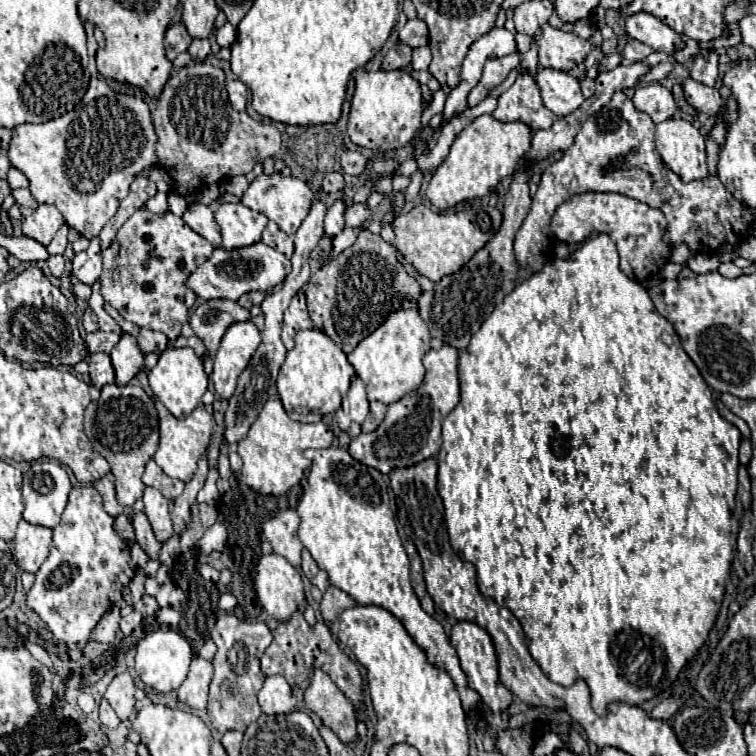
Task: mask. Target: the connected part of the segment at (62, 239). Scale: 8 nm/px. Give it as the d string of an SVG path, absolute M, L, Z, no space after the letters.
M63 224L61 226L61 232L51 240L51 244L47 246L47 252L49 254L63 254L65 252L65 246L67 246L67 230L69 230L69 226L67 224Z

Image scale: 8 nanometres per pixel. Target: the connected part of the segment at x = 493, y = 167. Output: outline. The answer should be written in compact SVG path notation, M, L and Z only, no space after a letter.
M483 114L465 128L451 146L451 152L443 164L435 170L429 182L429 200L439 210L447 210L463 200L485 198L499 190L507 178L517 170L523 154L529 152L533 140L533 130L523 122L499 122L491 114Z

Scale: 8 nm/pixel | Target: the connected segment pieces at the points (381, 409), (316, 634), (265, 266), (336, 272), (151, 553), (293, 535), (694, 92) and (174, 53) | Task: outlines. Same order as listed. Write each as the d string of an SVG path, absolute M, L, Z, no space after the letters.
M371 402L371 412L369 412L369 416L365 418L365 422L361 426L363 432L373 432L383 422L385 412L387 412L387 406L383 402Z
M297 610L287 622L279 622L279 626L273 630L273 642L261 656L261 670L265 676L281 674L291 686L305 690L309 686L311 668L321 668L323 672L327 672L329 678L339 686L339 690L355 706L357 718L361 722L367 722L367 714L363 708L363 680L361 680L357 664L345 652L341 652L341 648L337 646L325 622L317 622L315 626L309 626L303 618L303 612Z
M257 242L237 250L215 248L211 258L203 262L203 266L199 266L195 274L191 274L191 278L187 280L187 286L191 286L195 294L203 300L211 300L211 298L237 300L241 294L247 294L247 292L257 292L257 290L271 292L277 284L281 284L287 278L289 272L291 272L291 262L283 258L283 254L279 254L277 250L273 250L263 242Z
M365 228L359 232L351 248L343 250L339 256L329 260L329 264L315 270L305 288L313 326L341 344L345 354L371 334L403 298L417 300L419 294L421 288L417 280L397 262L397 250L379 234L371 234Z
M135 512L133 514L133 528L135 528L135 536L137 536L137 544L147 552L149 558L155 558L161 544L155 540L151 524L145 516L145 512Z
M279 510L273 518L263 522L263 536L271 542L275 554L287 558L295 568L301 564L303 544L297 538L299 516L295 510Z
M689 76L683 80L683 90L685 90L685 100L693 108L697 108L697 110L701 110L705 114L715 116L719 112L721 104L723 104L723 100L721 100L721 96L719 96L719 92L715 88L709 88L709 86L701 84L701 82L695 82Z
M181 22L171 24L167 34L165 34L165 56L169 60L175 60L181 52L187 52L191 42L193 42L193 38L191 38L191 34L187 32L187 28Z

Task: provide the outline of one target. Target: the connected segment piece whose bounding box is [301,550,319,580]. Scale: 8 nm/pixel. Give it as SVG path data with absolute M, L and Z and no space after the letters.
M303 550L303 564L301 564L301 570L303 570L303 574L305 574L309 580L319 572L315 560L311 558L311 554L309 554L307 550Z

